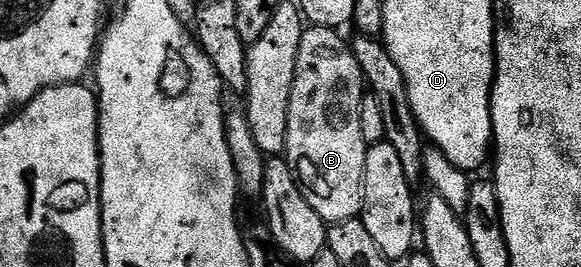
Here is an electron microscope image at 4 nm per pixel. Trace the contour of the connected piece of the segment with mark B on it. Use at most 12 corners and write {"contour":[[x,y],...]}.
{"contour":[[303,31],[284,159],[327,225],[361,217],[362,71]]}

